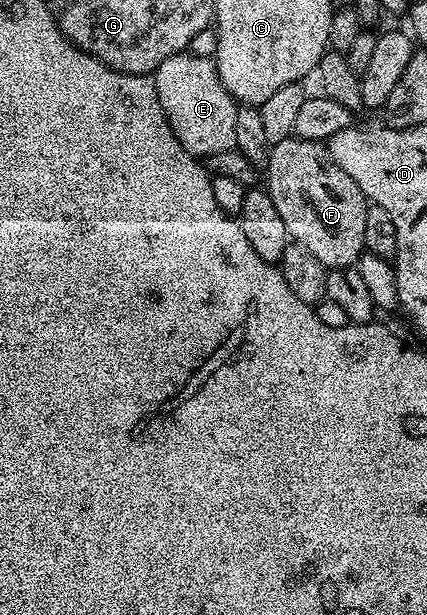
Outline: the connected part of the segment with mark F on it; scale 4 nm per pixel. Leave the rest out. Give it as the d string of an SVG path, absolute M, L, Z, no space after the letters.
M292 135L276 142L264 165L264 188L270 193L280 218L284 218L284 230L293 243L304 246L328 270L357 265L366 247L364 214L368 201L360 186L336 166L319 141L300 140Z

